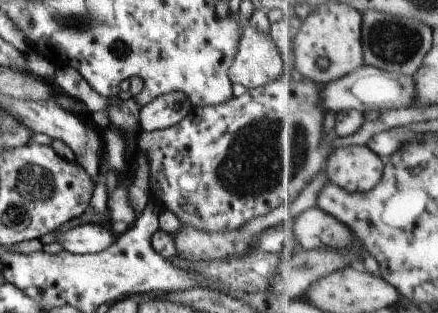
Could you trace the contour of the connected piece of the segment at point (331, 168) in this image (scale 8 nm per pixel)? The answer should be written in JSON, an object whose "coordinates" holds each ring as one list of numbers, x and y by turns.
{"coordinates":[[368,144,338,148,327,164,331,182,351,193,373,190,386,176,386,163]]}

